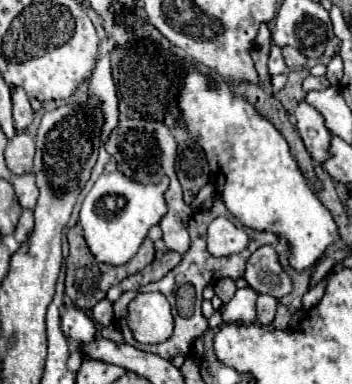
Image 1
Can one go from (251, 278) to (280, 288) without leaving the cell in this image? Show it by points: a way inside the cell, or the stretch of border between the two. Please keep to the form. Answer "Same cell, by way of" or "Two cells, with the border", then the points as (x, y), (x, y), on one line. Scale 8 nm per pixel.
Same cell, by way of (265, 287)

